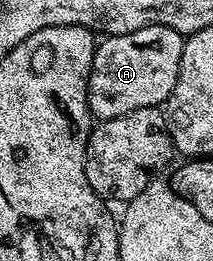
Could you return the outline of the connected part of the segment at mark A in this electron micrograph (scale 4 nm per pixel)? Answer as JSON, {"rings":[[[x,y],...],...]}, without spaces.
{"rings":[[[162,26],[139,28],[139,32],[127,32],[123,36],[105,36],[96,43],[93,67],[89,73],[89,112],[94,119],[104,120],[135,112],[135,108],[160,107],[168,103],[179,76],[185,38],[179,32]]]}

